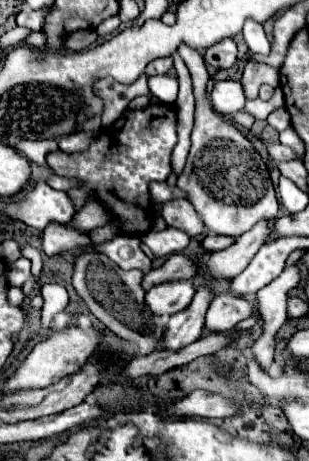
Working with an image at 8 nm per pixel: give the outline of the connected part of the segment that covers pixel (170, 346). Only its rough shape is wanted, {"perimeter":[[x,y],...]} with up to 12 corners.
{"perimeter":[[200,286],[190,306],[170,316],[160,348],[178,352],[204,334],[214,294]]}

